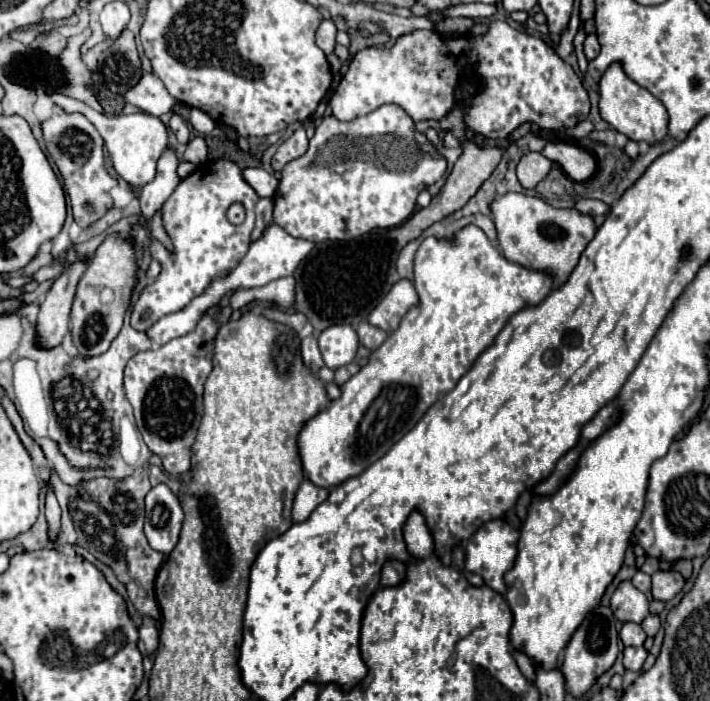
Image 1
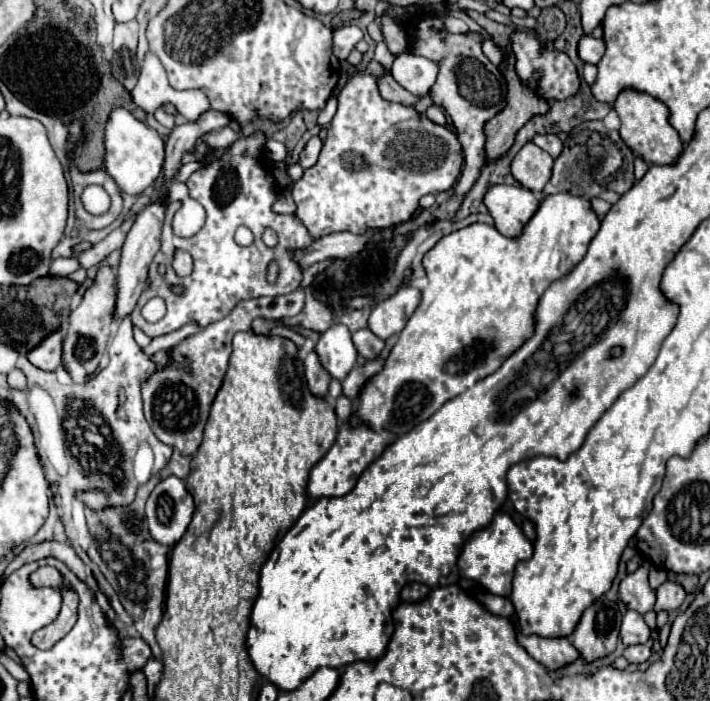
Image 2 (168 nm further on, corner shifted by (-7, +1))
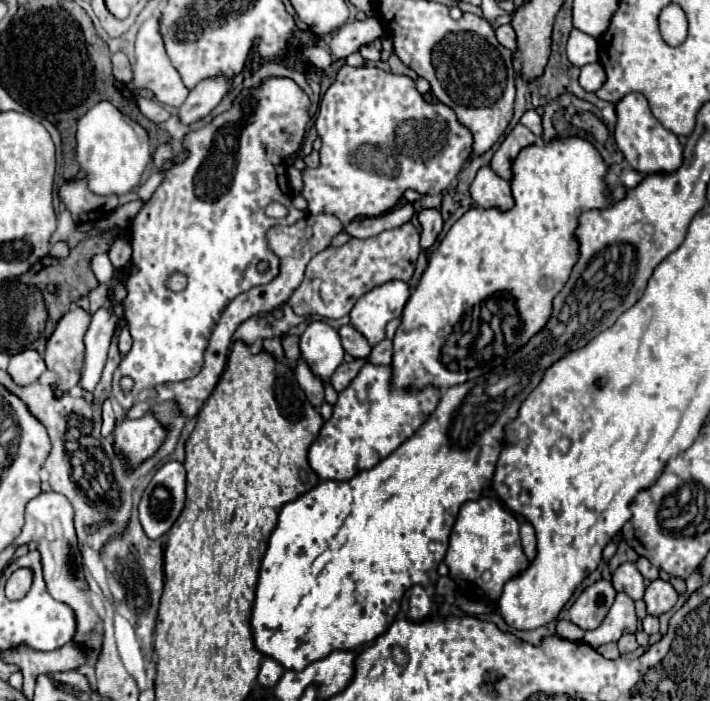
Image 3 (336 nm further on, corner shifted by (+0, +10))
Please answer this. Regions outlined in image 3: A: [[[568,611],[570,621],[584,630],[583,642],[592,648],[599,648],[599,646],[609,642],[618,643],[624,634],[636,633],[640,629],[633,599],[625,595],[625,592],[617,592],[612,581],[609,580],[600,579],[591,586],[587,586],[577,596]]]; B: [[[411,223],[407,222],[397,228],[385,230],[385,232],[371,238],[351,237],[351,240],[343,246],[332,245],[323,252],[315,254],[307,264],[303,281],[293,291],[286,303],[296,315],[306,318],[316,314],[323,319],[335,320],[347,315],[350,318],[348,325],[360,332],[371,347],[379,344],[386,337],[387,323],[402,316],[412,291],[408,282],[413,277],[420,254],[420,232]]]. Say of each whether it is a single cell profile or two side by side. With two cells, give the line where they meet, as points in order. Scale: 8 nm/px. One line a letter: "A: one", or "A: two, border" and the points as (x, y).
A: two, border (618, 592), (604, 618), (593, 629), (586, 629), (584, 631)
B: two, border (407, 283), (400, 279), (390, 279), (372, 287), (352, 306), (347, 315)

